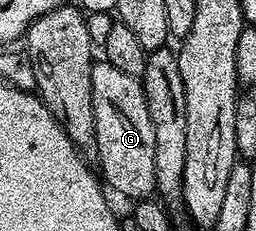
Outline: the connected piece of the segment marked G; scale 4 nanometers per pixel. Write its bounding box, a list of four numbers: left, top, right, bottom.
[90,59,156,199]

